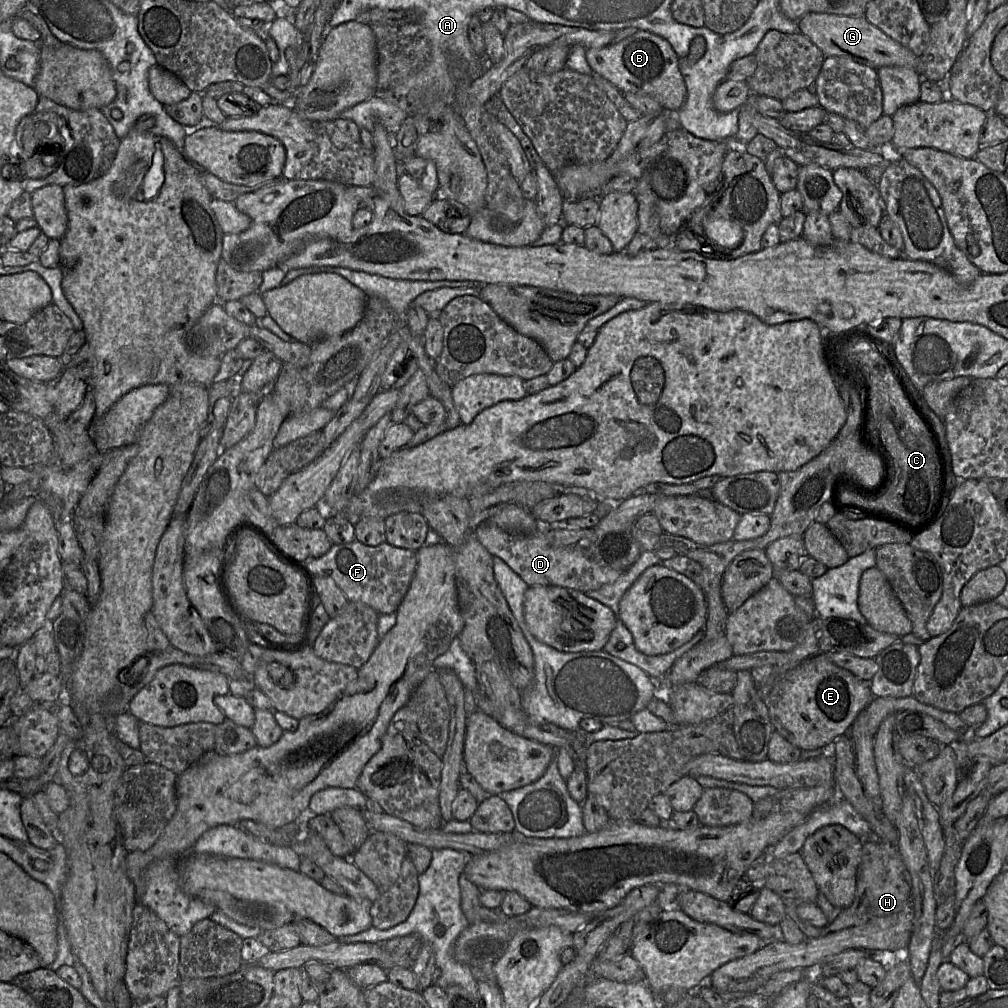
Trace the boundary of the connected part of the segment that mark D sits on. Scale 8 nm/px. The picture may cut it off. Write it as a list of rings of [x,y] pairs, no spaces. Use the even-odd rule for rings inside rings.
[[[483,521],[472,534],[493,556],[501,558],[514,570],[529,586],[561,586],[575,589],[581,592],[597,590],[603,585],[614,582],[623,571],[600,565],[591,560],[586,550],[569,550],[552,546],[546,539],[546,531],[549,527],[543,527],[535,534],[523,535],[508,533],[498,527],[493,521]]]

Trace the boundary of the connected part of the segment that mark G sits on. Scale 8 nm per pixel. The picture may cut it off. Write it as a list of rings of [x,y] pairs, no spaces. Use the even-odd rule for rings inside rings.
[[[808,13],[797,21],[797,26],[798,30],[809,38],[825,57],[844,57],[875,69],[900,66],[917,70],[919,56],[871,24],[864,15],[843,16],[827,13]]]

